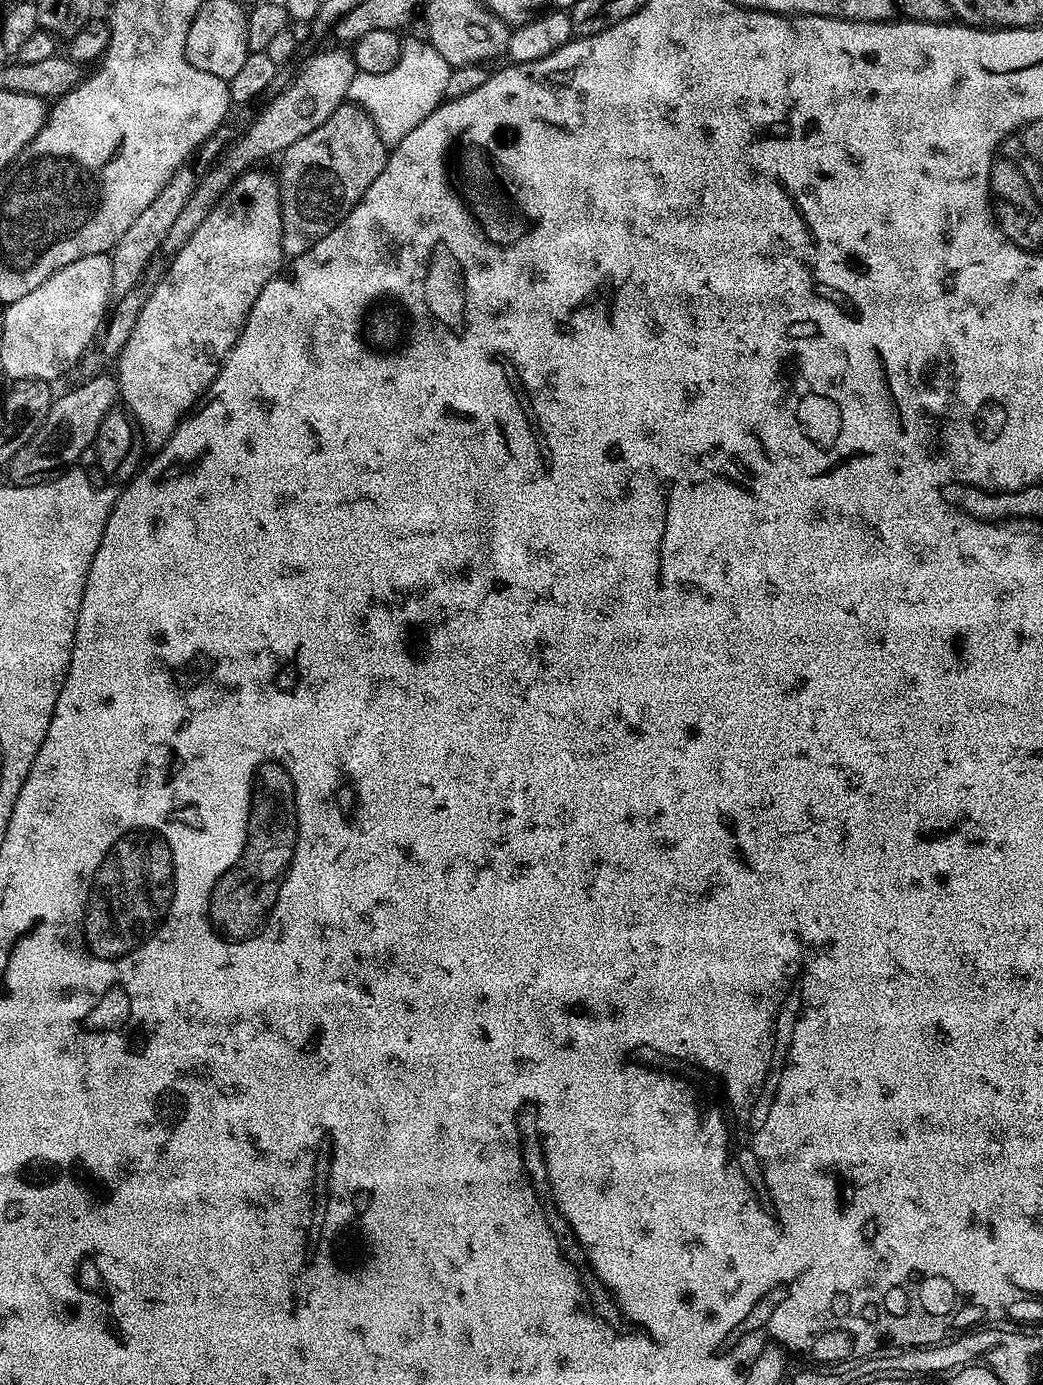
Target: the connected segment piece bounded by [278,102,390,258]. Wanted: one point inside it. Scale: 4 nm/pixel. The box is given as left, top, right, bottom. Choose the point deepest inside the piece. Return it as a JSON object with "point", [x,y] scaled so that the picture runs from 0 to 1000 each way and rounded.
{"point":[310,127]}

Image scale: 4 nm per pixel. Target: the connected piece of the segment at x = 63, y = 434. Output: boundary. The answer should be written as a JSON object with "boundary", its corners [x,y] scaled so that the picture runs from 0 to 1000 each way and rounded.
{"boundary":[[[110,271],[88,271],[81,277],[69,280],[51,288],[48,296],[36,308],[33,316],[13,328],[13,331],[6,336],[8,347],[21,351],[36,351],[56,345],[74,334],[73,332],[81,326],[87,324],[92,320],[94,308],[98,308],[98,302],[112,294],[115,289],[115,276]]]}

